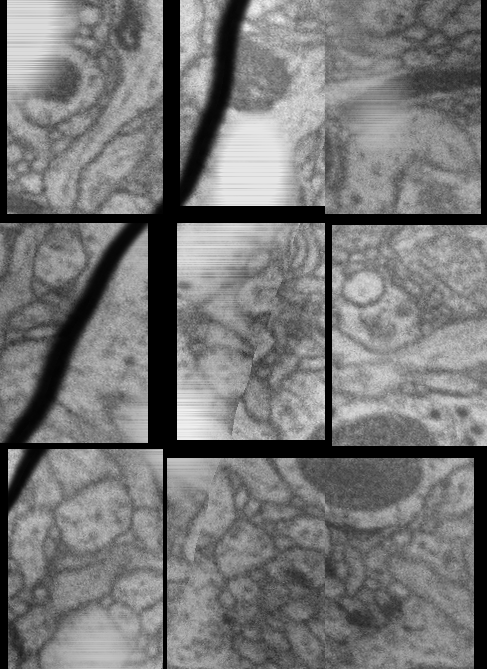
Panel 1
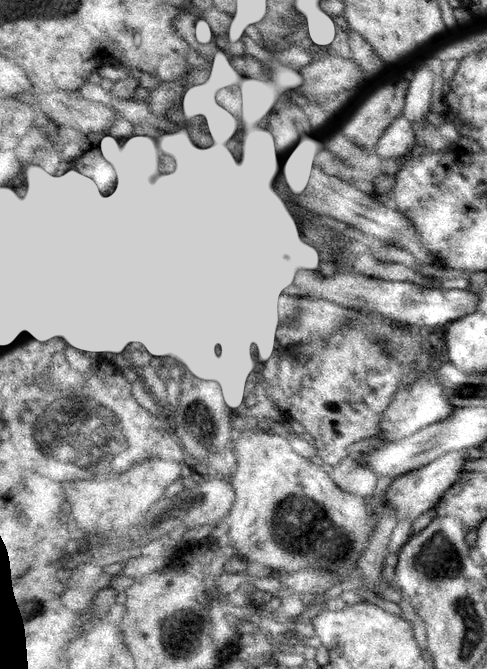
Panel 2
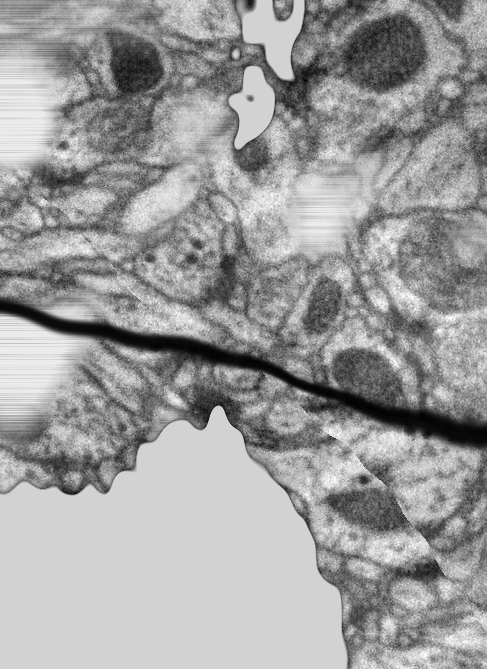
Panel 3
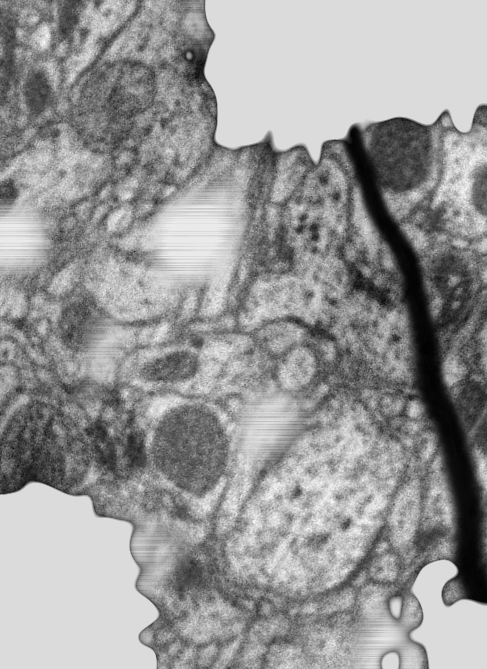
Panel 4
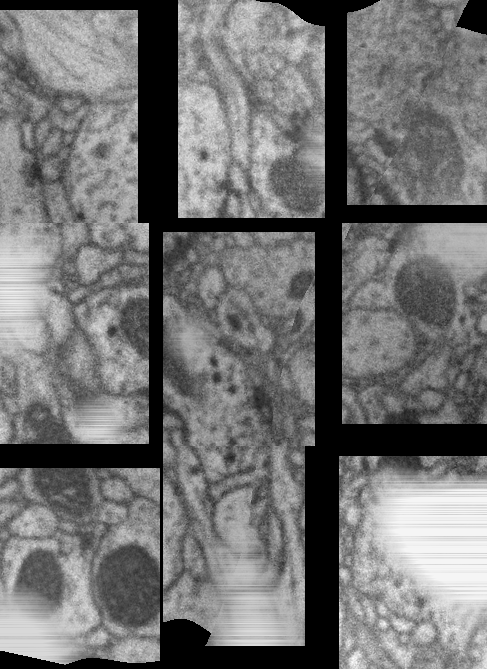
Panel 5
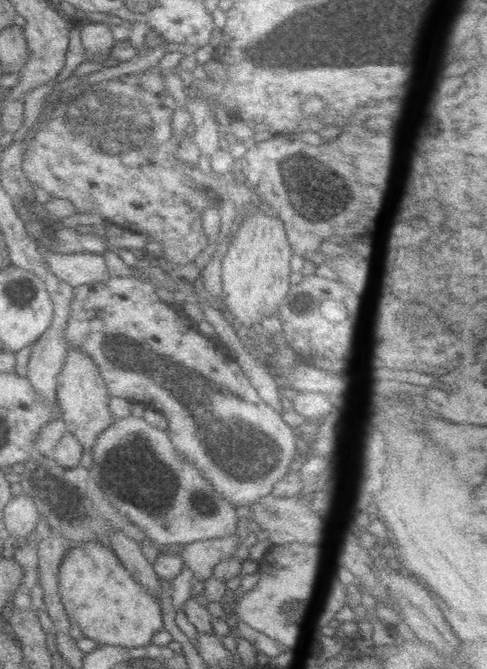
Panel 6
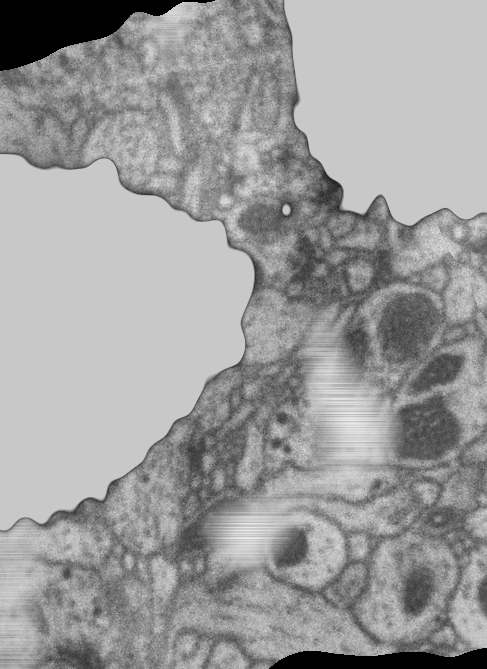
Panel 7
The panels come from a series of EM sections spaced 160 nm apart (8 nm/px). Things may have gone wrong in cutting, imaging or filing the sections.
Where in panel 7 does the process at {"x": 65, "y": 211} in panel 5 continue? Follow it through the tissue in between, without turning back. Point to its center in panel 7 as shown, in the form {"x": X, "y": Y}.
{"x": 461, "y": 297}

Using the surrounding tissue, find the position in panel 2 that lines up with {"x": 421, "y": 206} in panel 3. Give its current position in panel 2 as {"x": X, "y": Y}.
{"x": 121, "y": 487}

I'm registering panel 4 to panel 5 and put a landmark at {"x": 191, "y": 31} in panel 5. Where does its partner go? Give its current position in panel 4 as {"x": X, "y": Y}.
{"x": 245, "y": 629}

